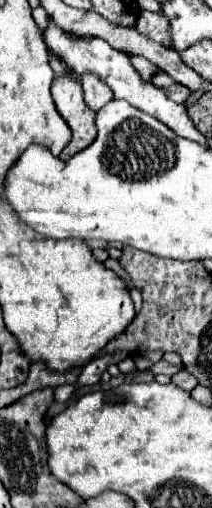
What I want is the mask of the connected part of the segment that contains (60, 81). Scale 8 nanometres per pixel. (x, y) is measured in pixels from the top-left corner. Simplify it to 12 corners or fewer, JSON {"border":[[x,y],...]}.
{"border":[[73,70],[55,76],[55,106],[73,134],[59,154],[69,160],[97,136],[95,112]]}

